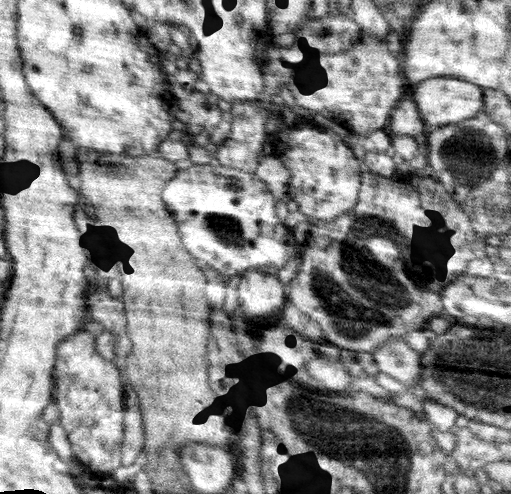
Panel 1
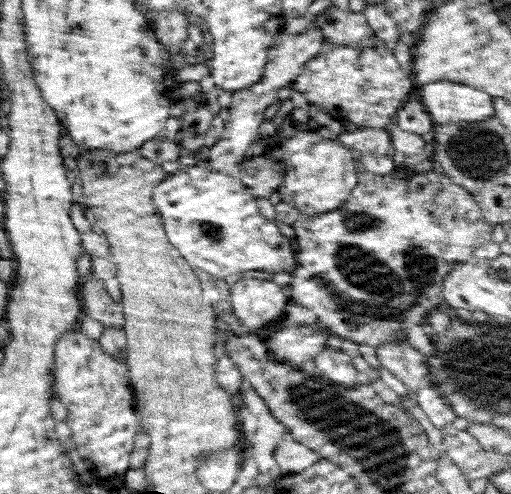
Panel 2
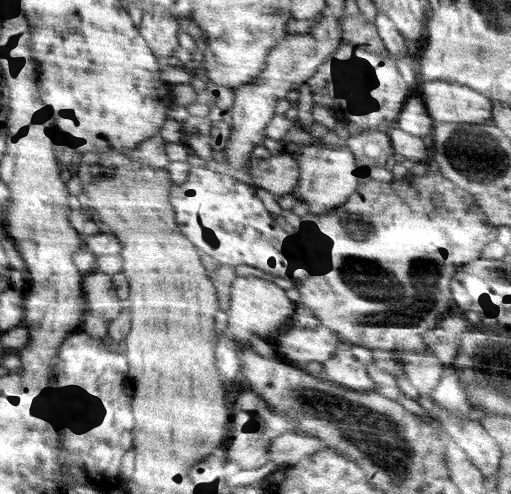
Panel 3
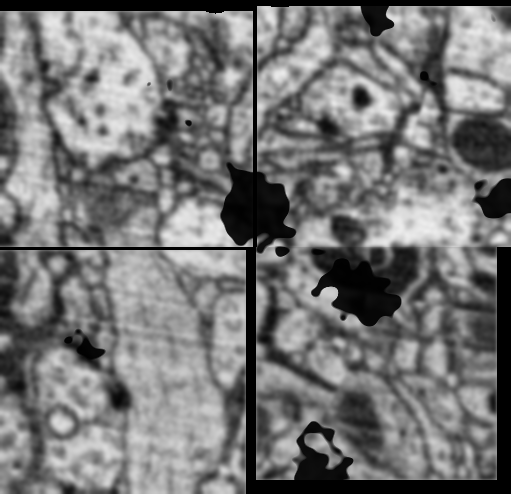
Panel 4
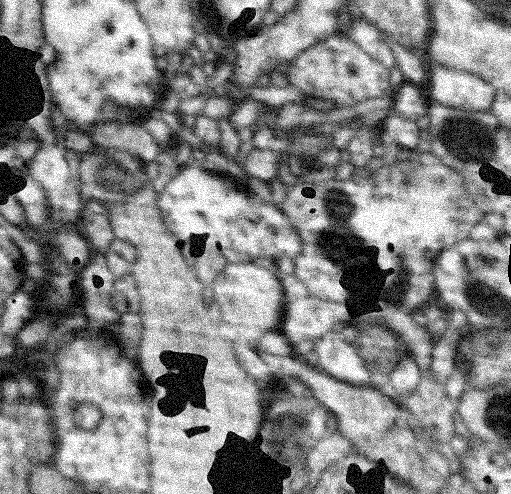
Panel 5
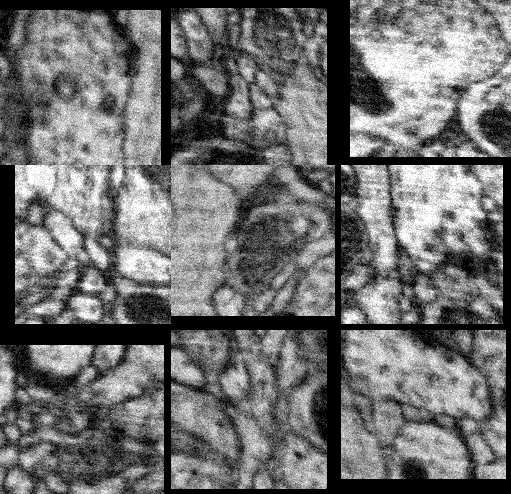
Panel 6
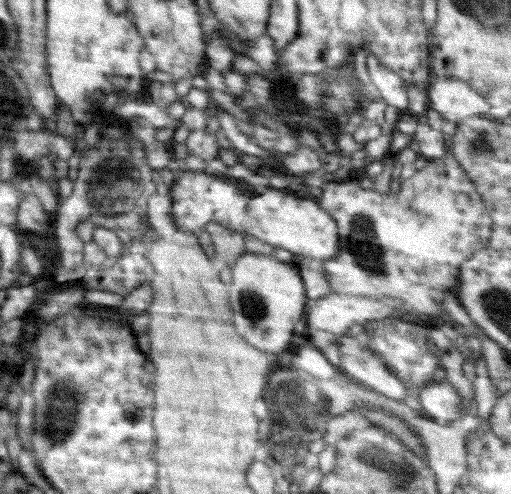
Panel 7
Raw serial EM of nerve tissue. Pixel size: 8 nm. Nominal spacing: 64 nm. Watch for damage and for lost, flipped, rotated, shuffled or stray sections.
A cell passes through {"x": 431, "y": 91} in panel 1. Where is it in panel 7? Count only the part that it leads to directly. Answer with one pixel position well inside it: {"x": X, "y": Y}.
{"x": 460, "y": 105}

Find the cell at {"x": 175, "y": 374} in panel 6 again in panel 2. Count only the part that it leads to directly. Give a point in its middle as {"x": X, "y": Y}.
{"x": 335, "y": 363}

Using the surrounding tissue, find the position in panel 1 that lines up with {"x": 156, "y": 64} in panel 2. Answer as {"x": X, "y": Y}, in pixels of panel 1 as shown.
{"x": 149, "y": 68}

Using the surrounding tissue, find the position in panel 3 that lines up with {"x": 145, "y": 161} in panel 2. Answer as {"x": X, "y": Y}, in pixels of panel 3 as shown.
{"x": 149, "y": 161}

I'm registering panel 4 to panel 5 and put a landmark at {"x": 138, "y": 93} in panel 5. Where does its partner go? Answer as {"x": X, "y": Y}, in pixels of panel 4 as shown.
{"x": 143, "y": 125}

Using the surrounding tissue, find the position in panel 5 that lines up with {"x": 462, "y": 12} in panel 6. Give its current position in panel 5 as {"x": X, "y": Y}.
{"x": 430, "y": 168}

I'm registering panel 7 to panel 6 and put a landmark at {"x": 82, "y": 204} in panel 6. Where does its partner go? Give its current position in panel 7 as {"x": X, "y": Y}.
{"x": 392, "y": 42}

